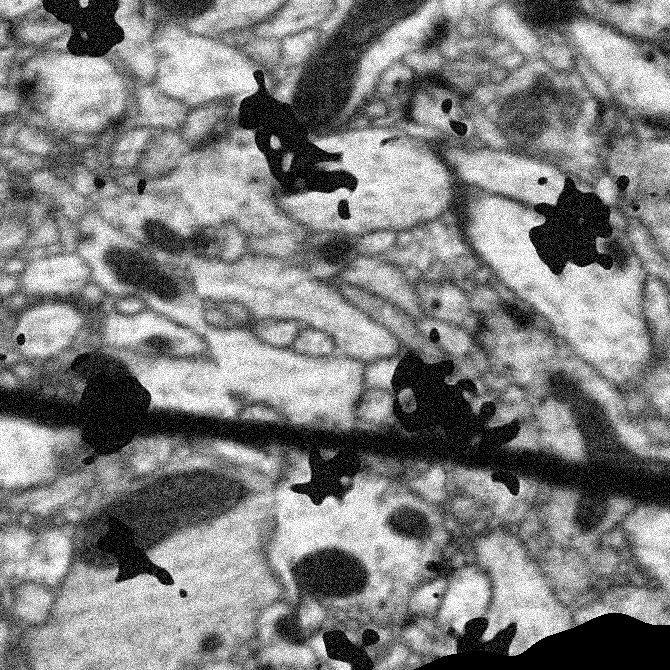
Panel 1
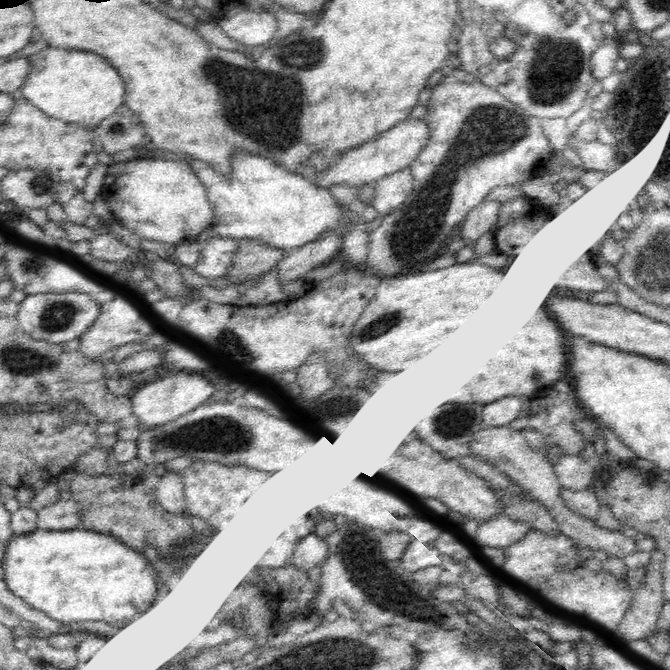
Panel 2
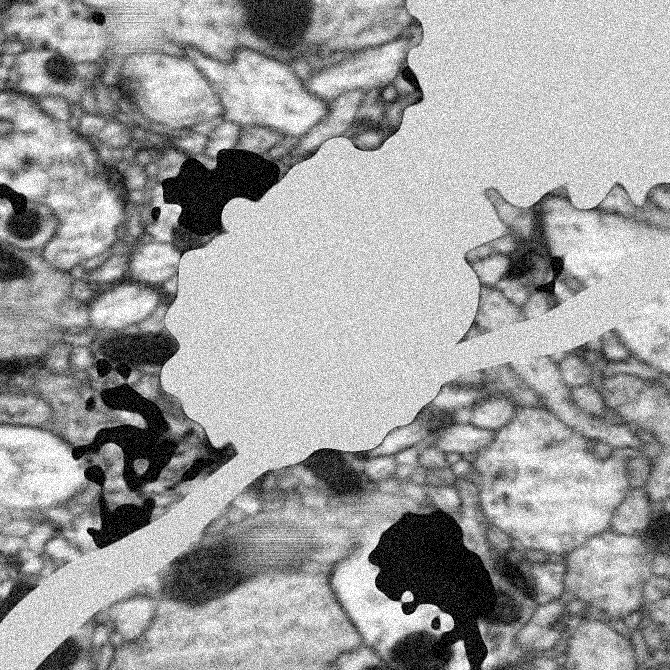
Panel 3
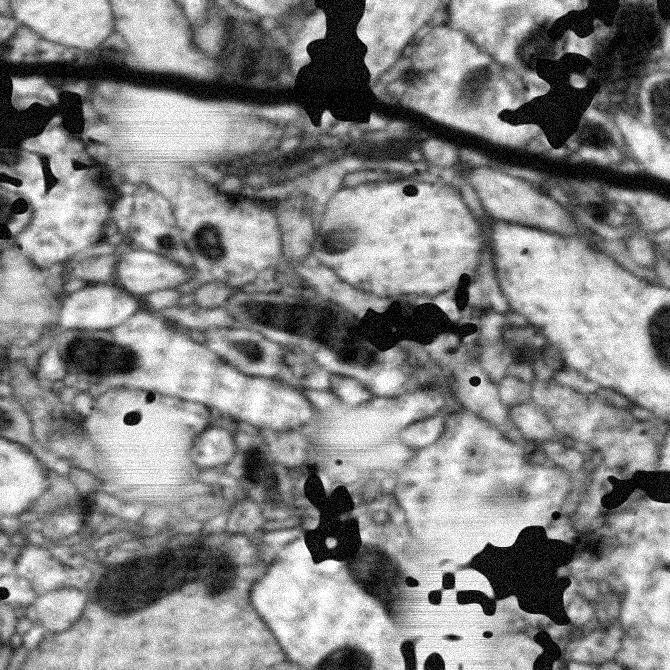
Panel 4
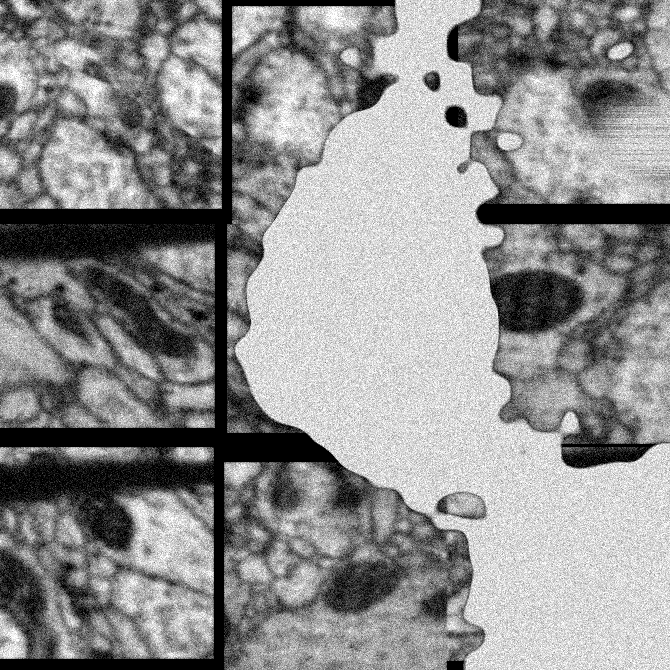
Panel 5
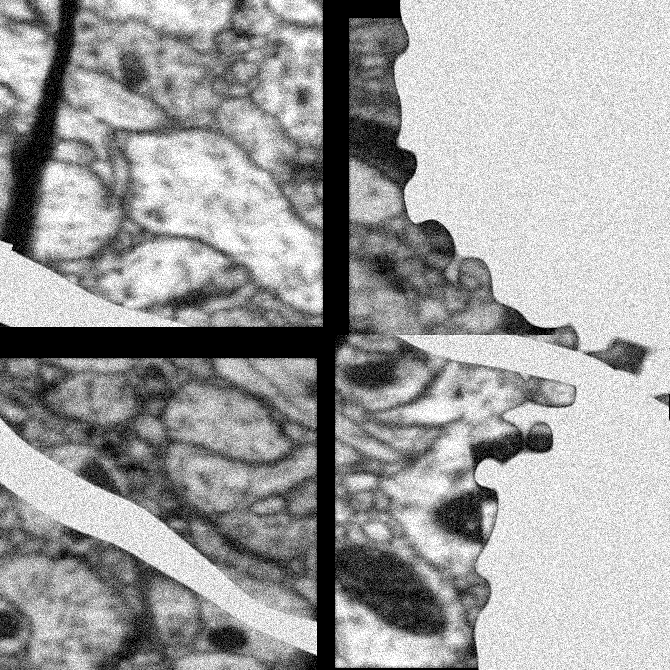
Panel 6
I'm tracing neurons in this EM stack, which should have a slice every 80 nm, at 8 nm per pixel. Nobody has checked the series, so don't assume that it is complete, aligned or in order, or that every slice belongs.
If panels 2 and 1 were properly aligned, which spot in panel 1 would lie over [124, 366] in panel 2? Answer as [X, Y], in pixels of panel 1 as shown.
[3, 286]

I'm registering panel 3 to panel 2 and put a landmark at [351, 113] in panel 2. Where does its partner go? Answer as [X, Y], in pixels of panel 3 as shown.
[358, 27]

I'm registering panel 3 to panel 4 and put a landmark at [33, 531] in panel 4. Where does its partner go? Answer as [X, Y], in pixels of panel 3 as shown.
[61, 518]

